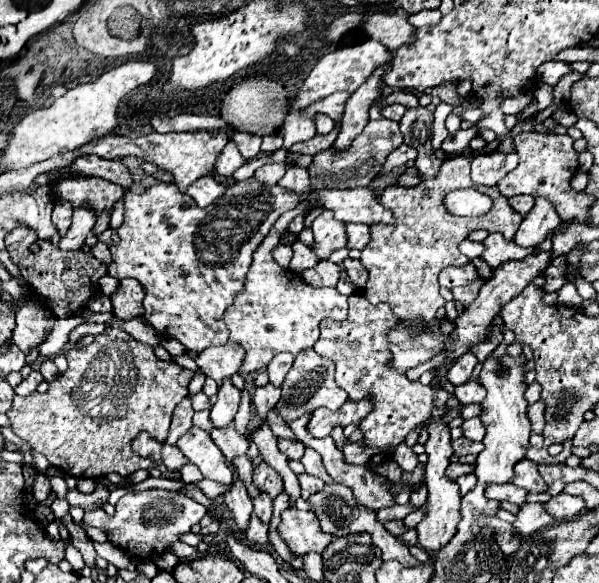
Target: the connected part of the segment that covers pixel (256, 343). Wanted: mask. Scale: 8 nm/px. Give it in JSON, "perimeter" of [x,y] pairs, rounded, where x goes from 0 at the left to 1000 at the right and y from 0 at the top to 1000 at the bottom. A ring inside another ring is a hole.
{"perimeter":[[[489,285],[466,309],[466,319],[489,326],[503,340],[499,357],[476,364],[456,384],[456,391],[449,395],[449,401],[442,405],[442,412],[432,419],[432,425],[422,436],[422,449],[412,467],[406,501],[396,504],[392,518],[372,539],[372,549],[382,563],[382,587],[399,590],[409,600],[409,614],[399,631],[402,642],[422,642],[422,638],[442,635],[442,628],[452,621],[452,614],[466,604],[482,604],[482,607],[496,611],[499,604],[519,597],[526,590],[526,583],[533,580],[533,552],[539,545],[556,545],[556,549],[579,545],[579,508],[569,508],[563,501],[563,494],[523,494],[523,491],[509,487],[492,467],[472,463],[456,446],[452,432],[466,419],[482,381],[492,370],[509,367],[513,336],[516,336],[516,298],[506,288]]]}

